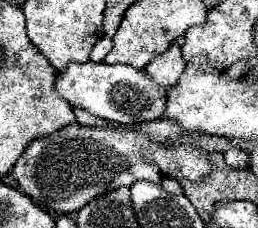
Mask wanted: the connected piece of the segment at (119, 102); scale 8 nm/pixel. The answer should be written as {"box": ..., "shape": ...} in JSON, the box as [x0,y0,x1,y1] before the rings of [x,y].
{"box":[54,62,166,124],"shape":[[[70,62],[64,72],[58,72],[54,88],[58,96],[70,102],[72,108],[84,108],[90,114],[114,124],[146,122],[148,116],[162,116],[166,110],[166,92],[156,88],[156,84],[146,78],[144,70],[136,70],[132,66]]]}

